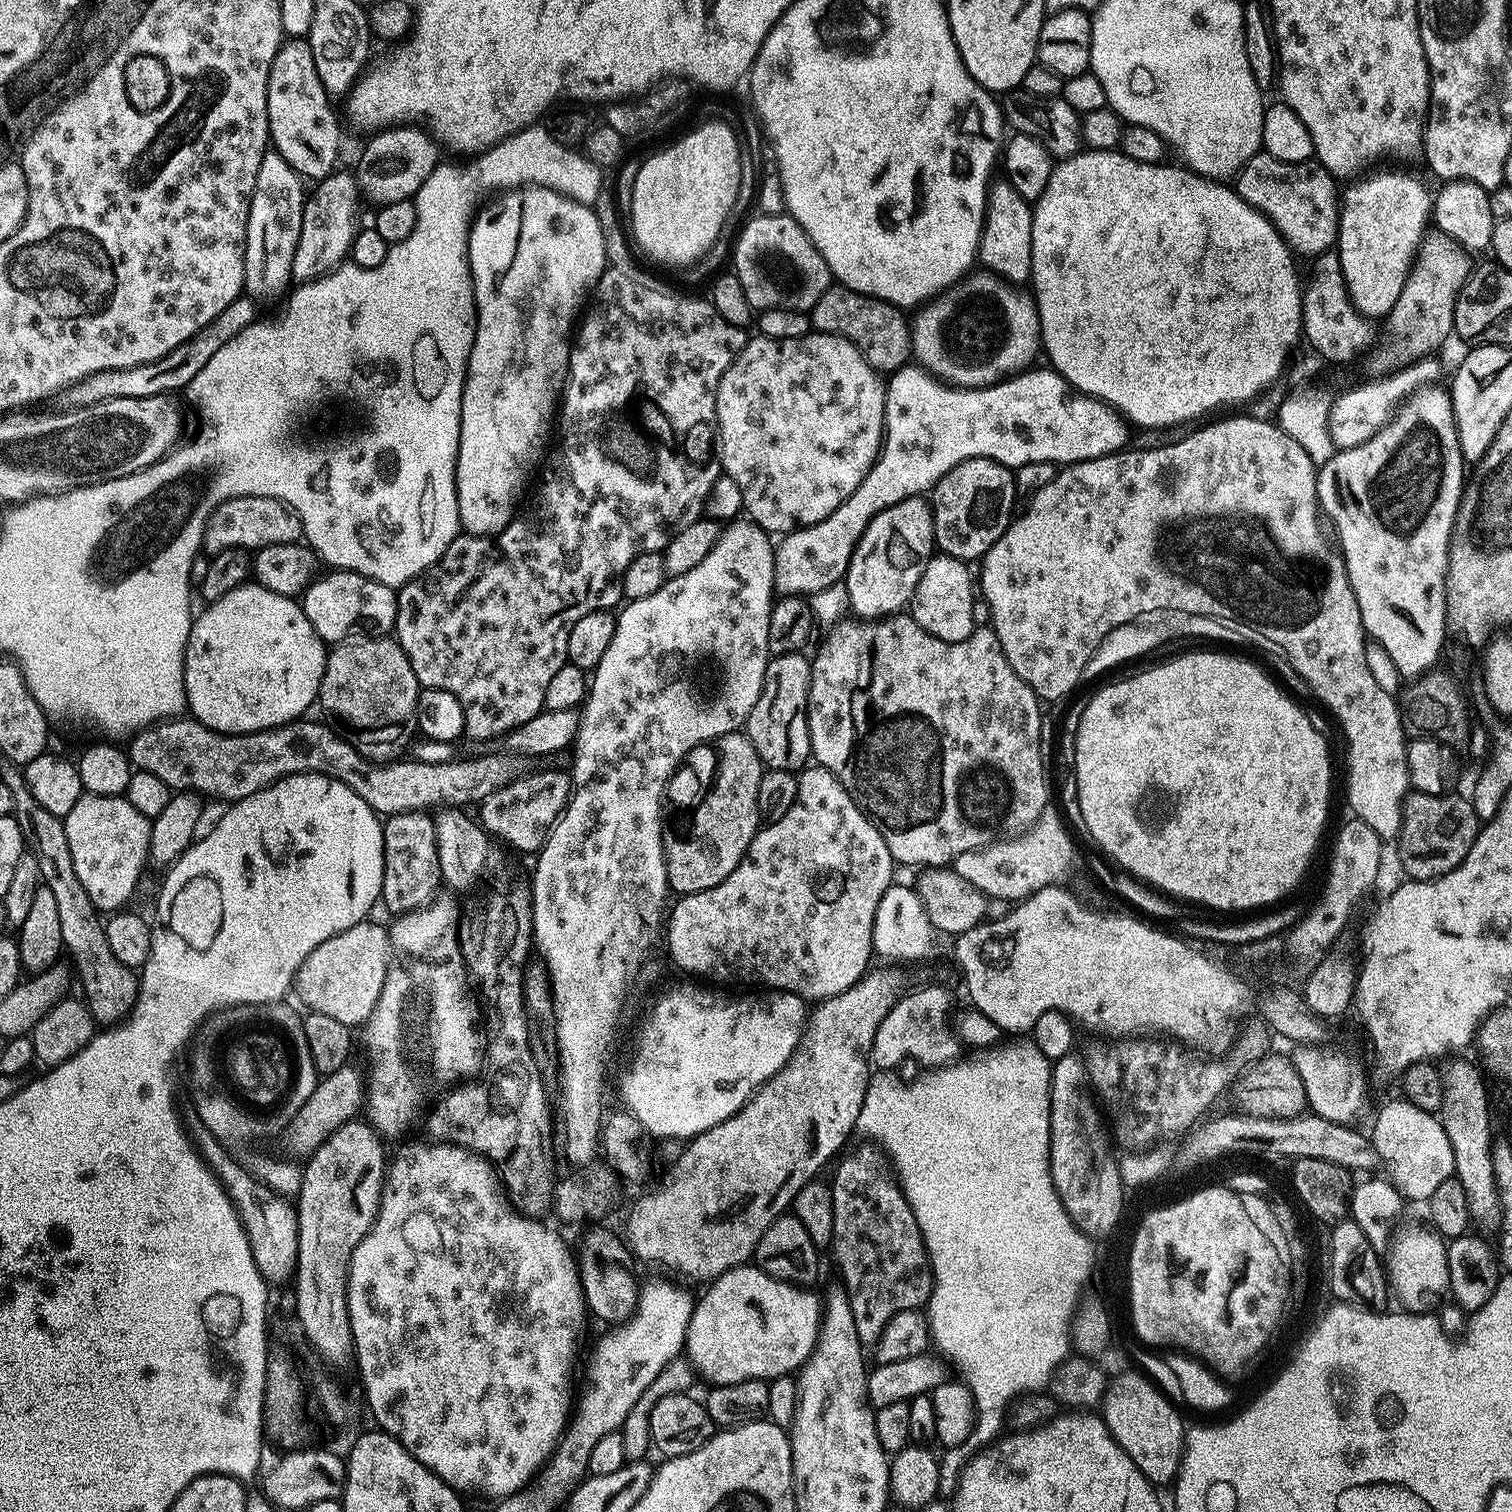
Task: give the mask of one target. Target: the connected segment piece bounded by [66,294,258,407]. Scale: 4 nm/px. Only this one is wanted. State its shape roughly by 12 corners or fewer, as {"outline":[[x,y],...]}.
{"outline":[[241,294],[198,334],[142,366],[67,389],[69,405],[187,389],[230,338],[256,323]]}

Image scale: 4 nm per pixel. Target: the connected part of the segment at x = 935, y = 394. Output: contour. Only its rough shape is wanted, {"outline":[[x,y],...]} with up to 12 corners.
{"outline":[[1051,367],[986,388],[887,377],[858,490],[775,545],[775,591],[847,577],[874,514],[962,462],[1121,451],[1130,431]]}

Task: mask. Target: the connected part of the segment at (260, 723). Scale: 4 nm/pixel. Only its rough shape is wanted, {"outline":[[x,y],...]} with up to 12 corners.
{"outline":[[245,582],[192,621],[187,711],[212,732],[317,703],[325,641]]}

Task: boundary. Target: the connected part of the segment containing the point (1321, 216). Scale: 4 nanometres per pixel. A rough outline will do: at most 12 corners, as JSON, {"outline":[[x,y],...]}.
{"outline":[[1263,150],[1234,177],[1301,257],[1336,243],[1332,173]]}

